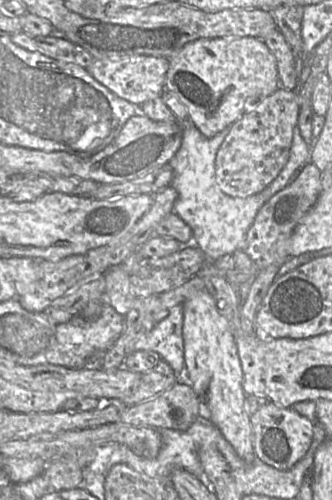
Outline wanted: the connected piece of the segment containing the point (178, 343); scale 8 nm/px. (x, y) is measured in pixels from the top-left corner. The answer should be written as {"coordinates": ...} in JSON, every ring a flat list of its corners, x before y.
{"coordinates":[[183,305,173,307,166,318,133,344,132,352,139,350,157,352,171,366,177,381,190,385,190,378,185,369,183,317]]}

